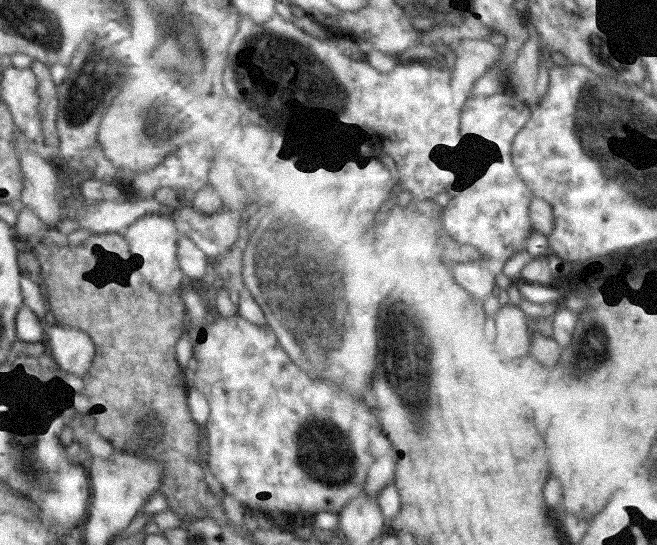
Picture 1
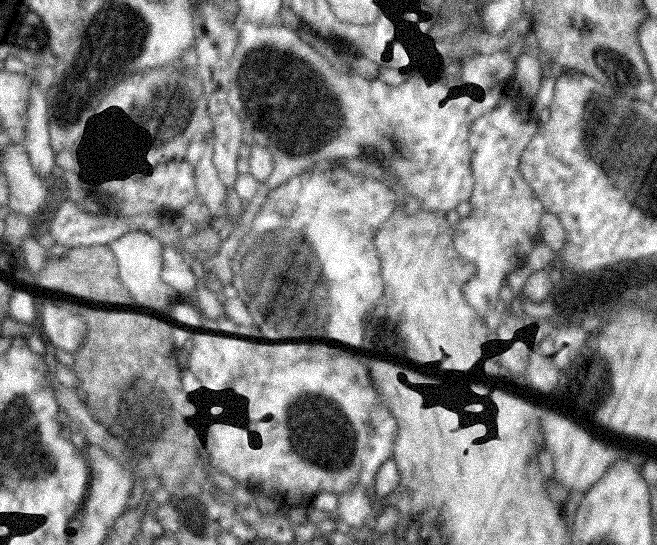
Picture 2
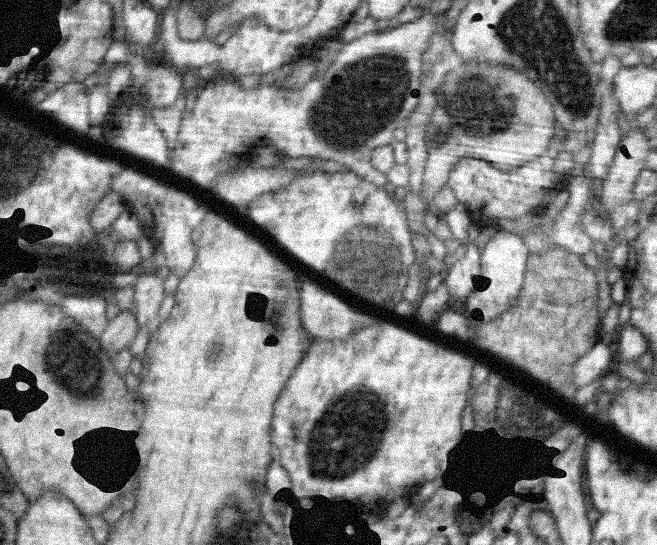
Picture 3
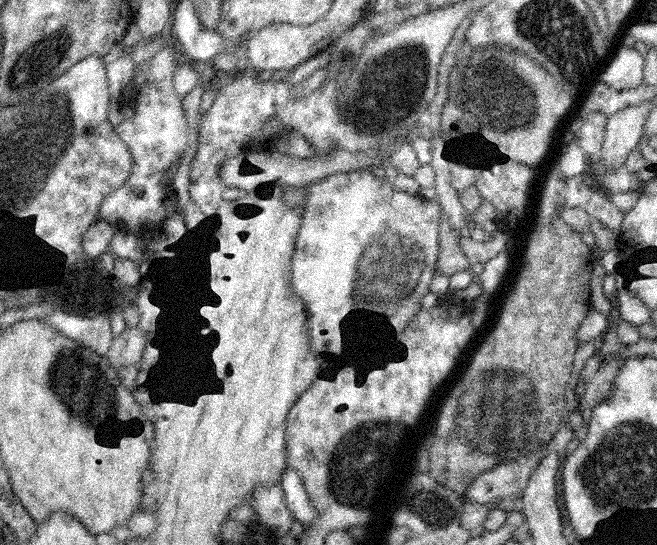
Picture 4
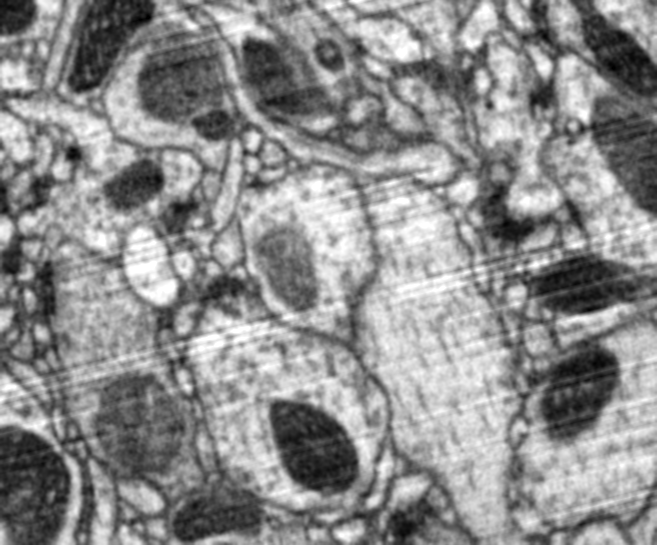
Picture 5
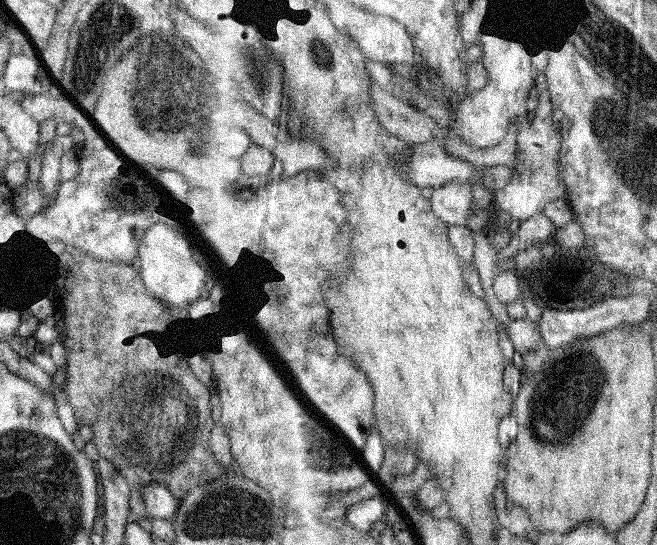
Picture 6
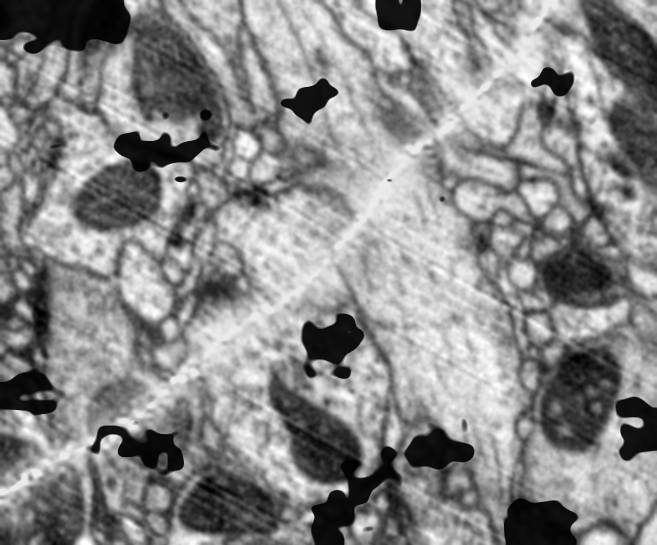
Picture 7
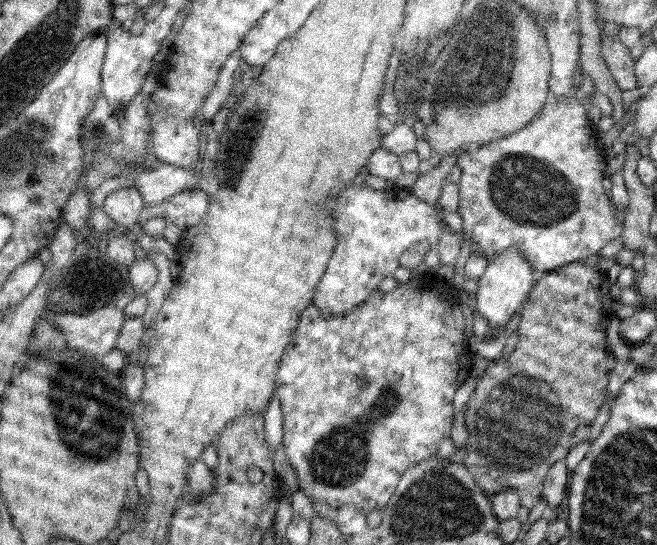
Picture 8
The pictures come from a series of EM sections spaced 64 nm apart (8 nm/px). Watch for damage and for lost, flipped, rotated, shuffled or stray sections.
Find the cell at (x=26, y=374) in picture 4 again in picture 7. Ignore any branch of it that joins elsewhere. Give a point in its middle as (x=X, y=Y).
(x=613, y=392)

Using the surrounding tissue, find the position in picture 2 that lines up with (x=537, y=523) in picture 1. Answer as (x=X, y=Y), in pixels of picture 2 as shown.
(x=537, y=494)

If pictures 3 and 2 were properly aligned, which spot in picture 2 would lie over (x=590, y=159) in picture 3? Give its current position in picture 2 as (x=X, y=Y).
(x=53, y=161)

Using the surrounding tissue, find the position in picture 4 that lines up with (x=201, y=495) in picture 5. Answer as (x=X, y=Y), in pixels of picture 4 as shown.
(x=422, y=477)

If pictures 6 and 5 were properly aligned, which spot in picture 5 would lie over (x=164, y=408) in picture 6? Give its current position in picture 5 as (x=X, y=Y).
(x=149, y=411)

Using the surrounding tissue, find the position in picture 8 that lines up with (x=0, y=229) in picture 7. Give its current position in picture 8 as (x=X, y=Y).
(x=648, y=222)

